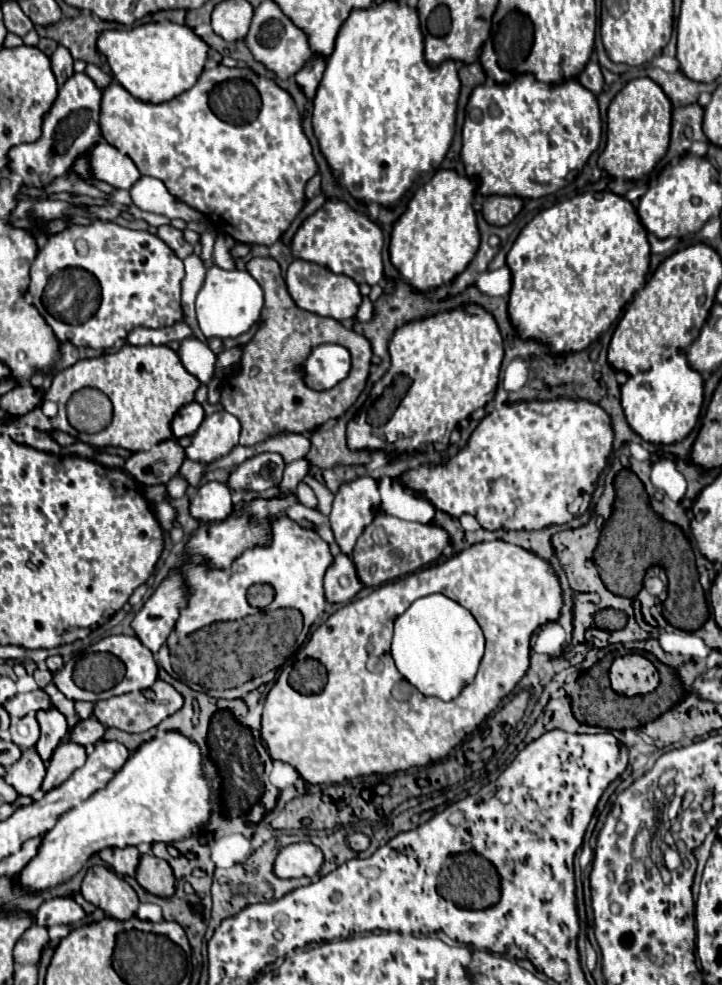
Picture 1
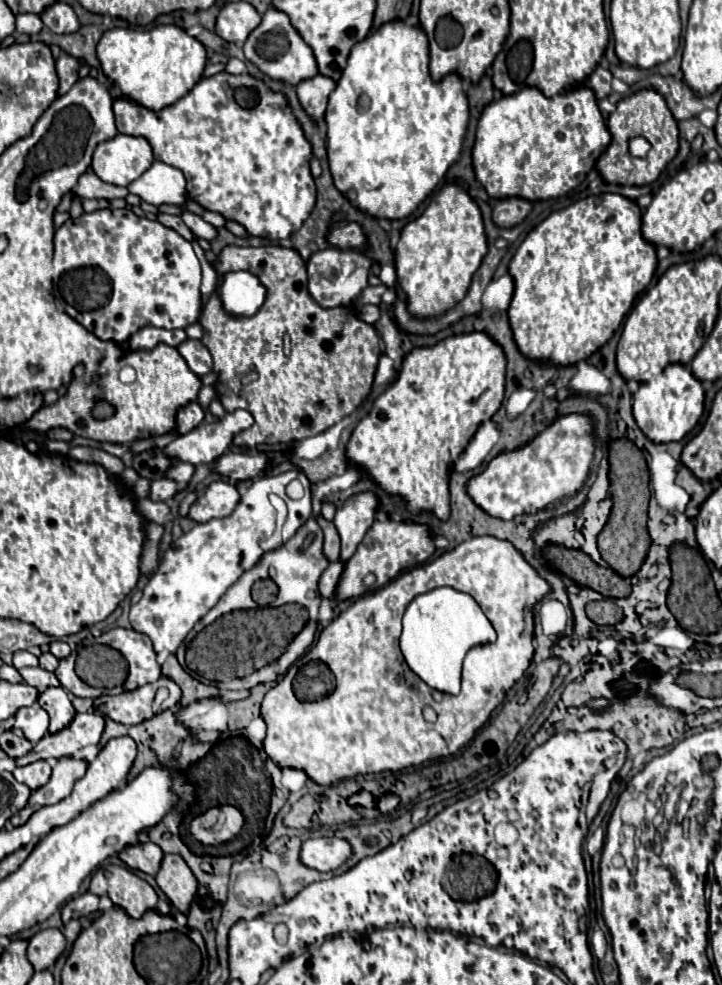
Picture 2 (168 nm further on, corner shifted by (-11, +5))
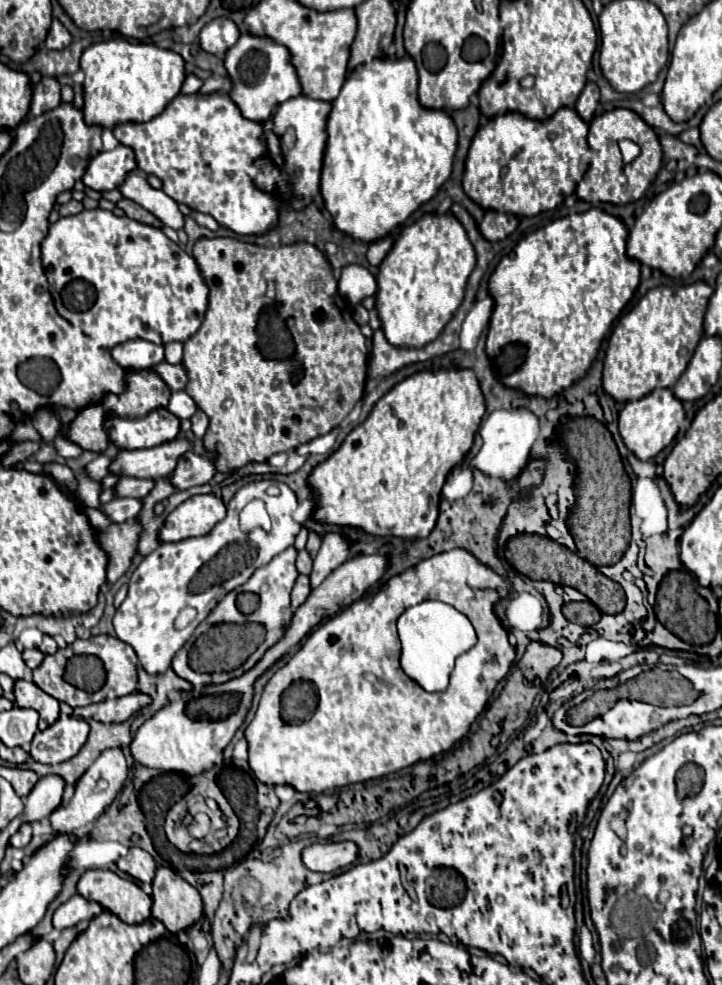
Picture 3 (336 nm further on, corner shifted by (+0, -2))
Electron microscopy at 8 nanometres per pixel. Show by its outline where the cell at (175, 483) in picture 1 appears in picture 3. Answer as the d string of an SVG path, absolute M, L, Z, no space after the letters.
M113 498L107 504L101 504L99 508L111 522L127 522L137 518L139 510L141 510L141 500L131 500L131 498Z

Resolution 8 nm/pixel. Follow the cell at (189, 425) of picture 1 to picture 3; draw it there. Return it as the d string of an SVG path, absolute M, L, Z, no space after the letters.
M167 408L153 410L143 418L107 416L105 430L111 444L115 444L117 448L153 448L177 438L179 418L175 418Z

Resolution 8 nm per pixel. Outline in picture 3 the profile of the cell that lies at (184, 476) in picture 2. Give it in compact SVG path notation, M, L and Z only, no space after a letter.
M119 478L119 482L115 484L115 496L117 498L143 498L147 496L147 492L153 488L151 480L135 480L135 478Z

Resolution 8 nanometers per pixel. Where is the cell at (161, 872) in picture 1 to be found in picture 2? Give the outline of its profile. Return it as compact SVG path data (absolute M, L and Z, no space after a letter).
M164 855L160 871L156 873L156 883L170 899L172 907L180 913L186 913L198 887L198 881L190 873L186 861L182 861L182 857L178 855Z

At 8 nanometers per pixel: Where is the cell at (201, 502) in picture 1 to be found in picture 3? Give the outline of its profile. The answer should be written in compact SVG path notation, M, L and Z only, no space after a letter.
M197 494L179 504L159 530L161 542L179 542L191 536L205 536L225 516L225 504L215 494Z

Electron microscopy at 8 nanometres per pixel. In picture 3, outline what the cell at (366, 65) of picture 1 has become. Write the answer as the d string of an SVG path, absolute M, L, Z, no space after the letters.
M407 56L403 60L373 60L371 64L363 64L359 68L355 68L353 72L349 72L343 88L341 88L341 94L333 100L331 104L331 114L329 114L329 122L327 122L327 150L325 150L325 158L323 158L323 172L321 172L321 198L323 198L323 204L327 208L327 212L331 214L333 218L333 224L337 230L341 230L343 234L351 236L351 238L357 238L361 242L375 242L375 240L381 240L385 236L389 236L395 228L399 228L421 204L429 202L437 190L441 188L441 184L449 178L451 174L451 164L453 164L453 156L455 156L455 150L457 150L457 128L453 124L453 120L449 118L447 112L443 110L429 110L429 108L423 108L419 104L419 98L417 98L417 68L415 68L415 62Z

